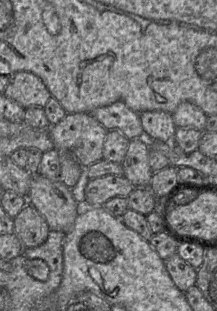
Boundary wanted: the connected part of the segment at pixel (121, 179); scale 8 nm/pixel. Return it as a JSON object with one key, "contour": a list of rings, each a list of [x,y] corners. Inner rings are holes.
{"contour":[[[107,175],[91,179],[85,189],[87,207],[102,207],[115,197],[127,198],[135,189],[125,176]]]}

